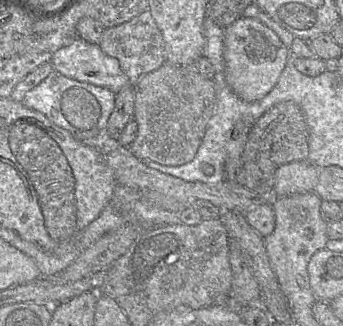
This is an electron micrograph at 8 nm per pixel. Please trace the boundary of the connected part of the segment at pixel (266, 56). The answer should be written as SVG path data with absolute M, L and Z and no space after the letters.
M239 17L224 29L225 79L231 90L243 101L254 102L265 97L276 85L286 64L290 48L267 26L254 18Z

